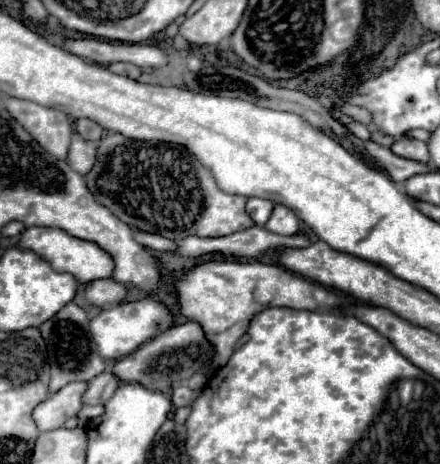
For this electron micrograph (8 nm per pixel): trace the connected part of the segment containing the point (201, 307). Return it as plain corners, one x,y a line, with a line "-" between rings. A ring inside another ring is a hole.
206,261
206,263
200,263
200,265
194,265
192,269
184,269
182,273
174,273
172,275
172,287
174,287
174,293
176,293
176,305
178,305
178,311
182,317
186,317
186,321
194,321
202,327
206,339
212,343
214,347
214,357
210,361
210,367
222,367
232,351
234,351
234,345
238,343
238,339
242,337
250,317
266,307
290,307
290,309
308,309
308,311
316,311
318,307
322,309
332,309
332,307
338,307
338,305
344,305
346,301
344,299
338,299
332,291
324,289
324,287
318,287
310,281
304,281
302,277
286,271
282,265
276,265
276,263
262,263
262,261
246,261
246,263
240,263
240,261

